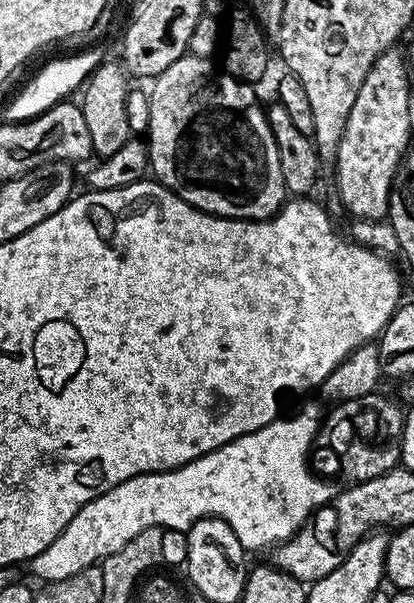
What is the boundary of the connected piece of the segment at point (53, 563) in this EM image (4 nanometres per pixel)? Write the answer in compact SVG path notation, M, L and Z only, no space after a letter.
M308 404L304 412L296 412L293 416L281 414L266 426L231 440L226 446L199 456L196 460L183 464L181 468L172 468L169 472L147 472L130 478L82 506L78 514L74 514L66 530L62 530L62 534L58 534L58 538L54 538L54 542L50 542L46 550L42 550L42 554L31 560L30 568L44 582L70 578L70 574L78 574L78 570L99 565L110 554L122 550L122 546L138 538L142 530L173 528L182 532L204 516L216 516L219 520L225 520L234 530L234 534L238 534L238 542L242 542L245 550L268 550L280 545L295 535L312 517L314 511L327 504L334 496L334 489L323 484L318 477L312 476L308 469L308 451L311 450L312 443L318 440L321 428L322 412Z

